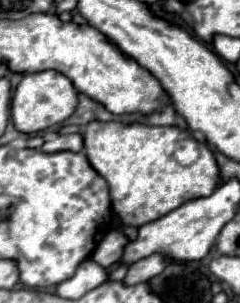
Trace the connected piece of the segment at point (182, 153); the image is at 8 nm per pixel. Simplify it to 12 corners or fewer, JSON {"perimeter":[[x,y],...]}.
{"perimeter":[[91,121],[83,151],[141,227],[211,195],[215,155],[179,127]]}

